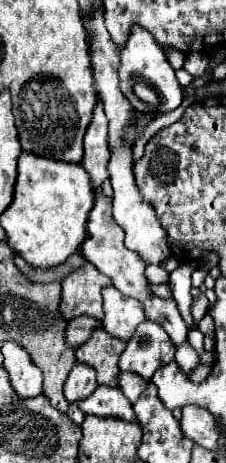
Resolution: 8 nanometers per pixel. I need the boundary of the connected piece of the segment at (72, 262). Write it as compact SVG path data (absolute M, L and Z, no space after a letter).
M76 252L74 256L70 256L66 260L66 264L60 264L60 268L34 268L32 264L28 264L20 256L16 256L16 264L18 264L18 268L22 270L22 274L28 280L34 280L34 282L56 282L56 280L62 280L66 274L70 274L76 266L86 264L86 258L82 258L80 252Z

